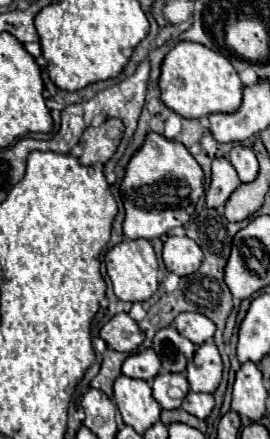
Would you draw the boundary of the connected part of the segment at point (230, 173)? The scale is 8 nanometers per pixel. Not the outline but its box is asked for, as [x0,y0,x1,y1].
[206,157,240,207]

